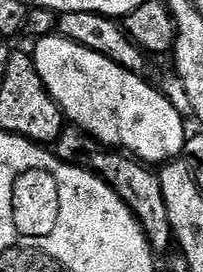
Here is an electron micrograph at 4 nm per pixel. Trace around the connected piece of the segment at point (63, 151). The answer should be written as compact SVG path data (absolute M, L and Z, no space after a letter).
M74 126L64 127L53 145L53 151L59 160L78 162L85 166L88 172L94 172L119 195L121 202L125 202L125 206L133 210L137 222L141 222L152 252L162 254L173 248L169 213L165 207L165 194L161 194L161 182L158 175L148 165L136 160L130 154L120 154L118 151L109 150L106 144L99 143L88 132L83 132Z

